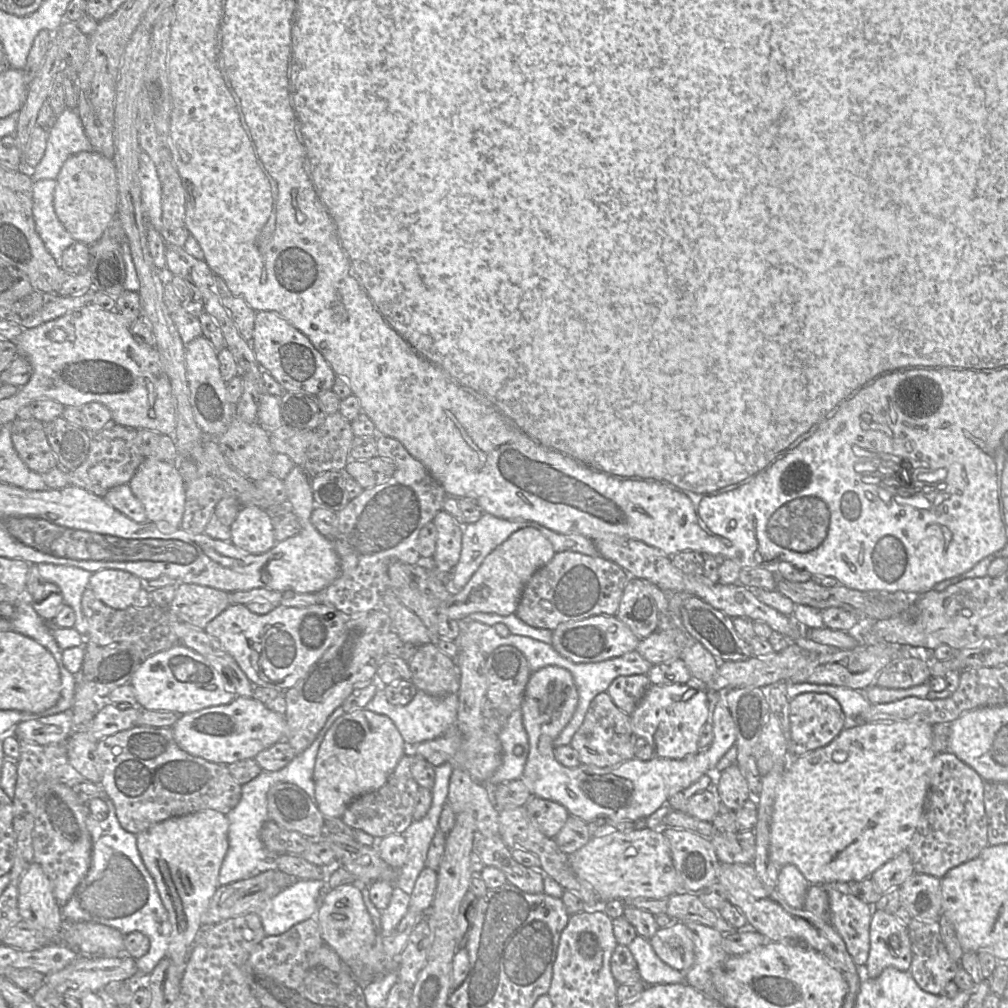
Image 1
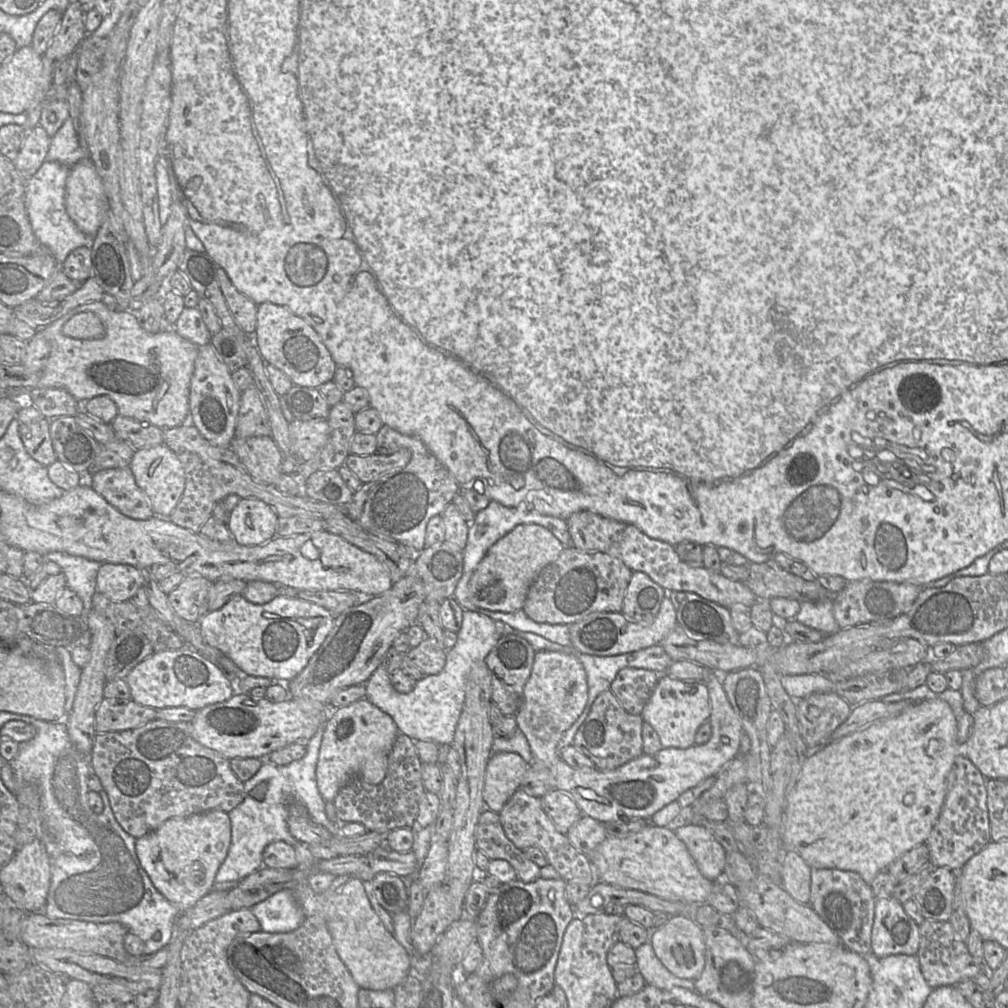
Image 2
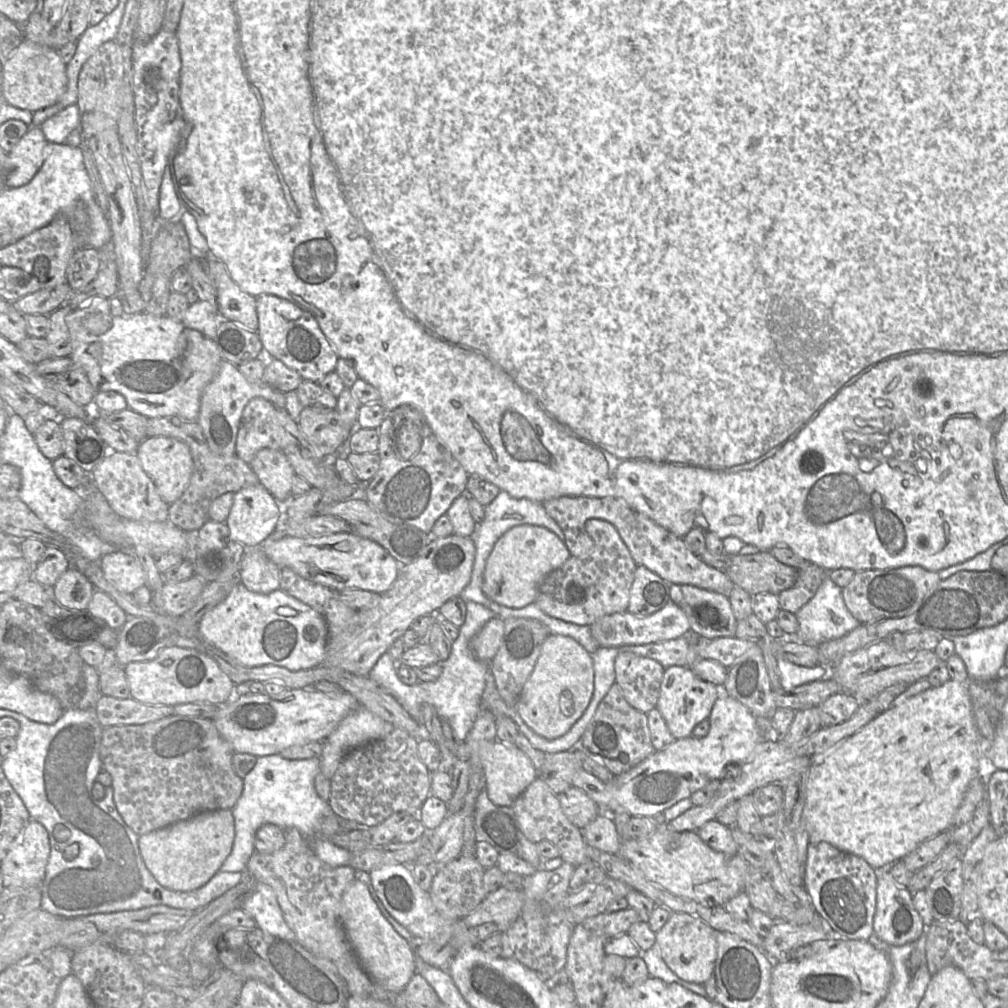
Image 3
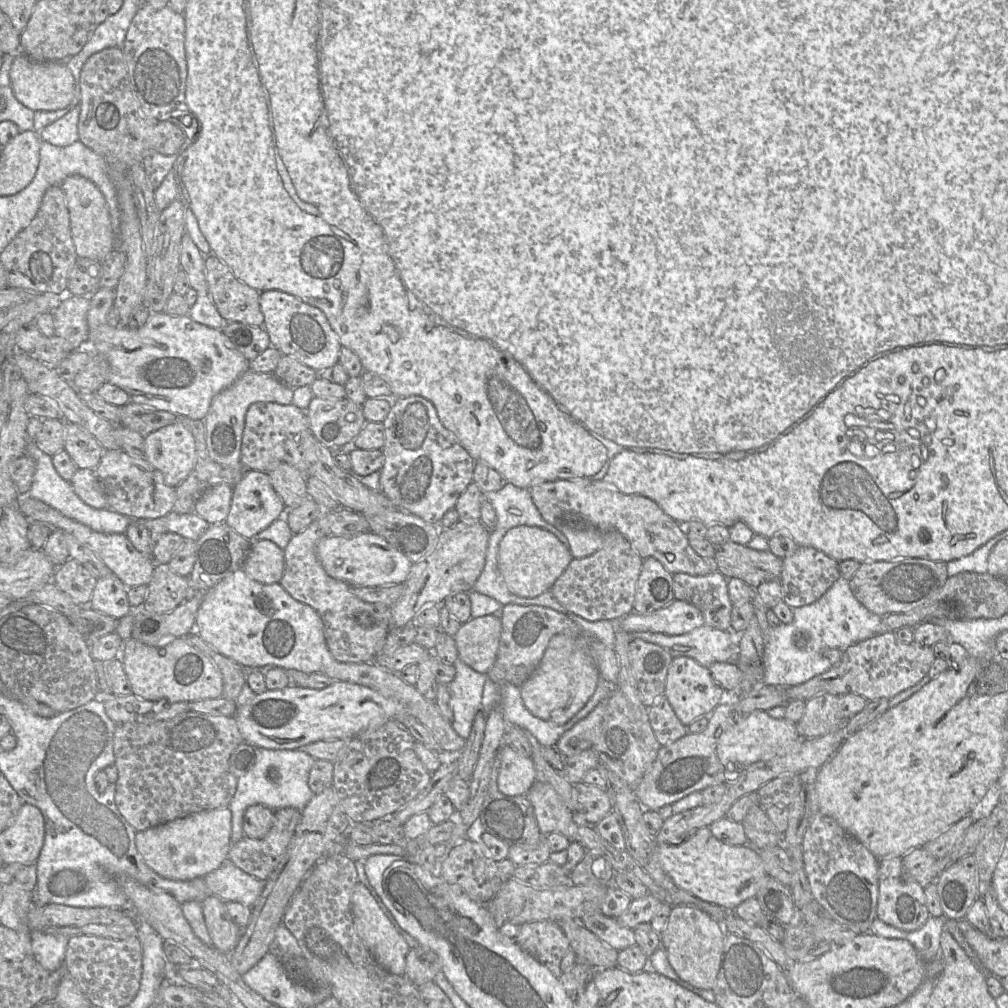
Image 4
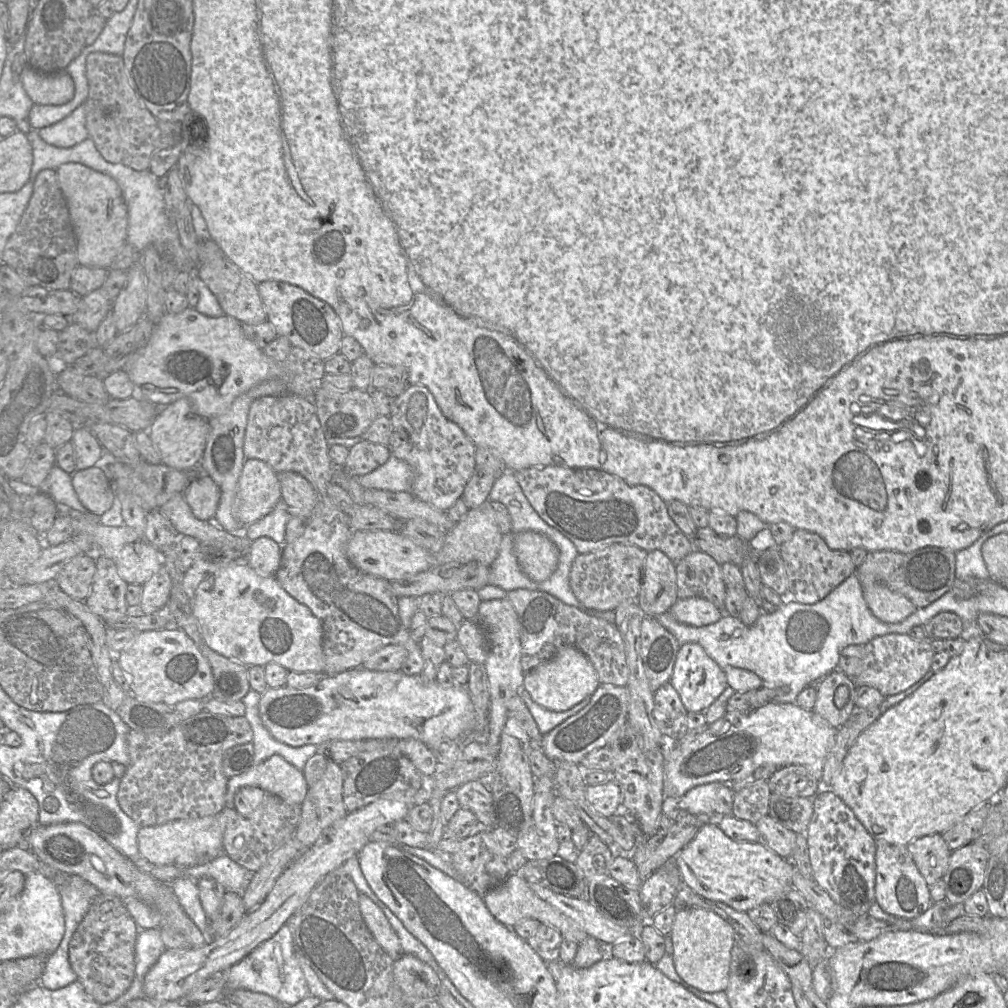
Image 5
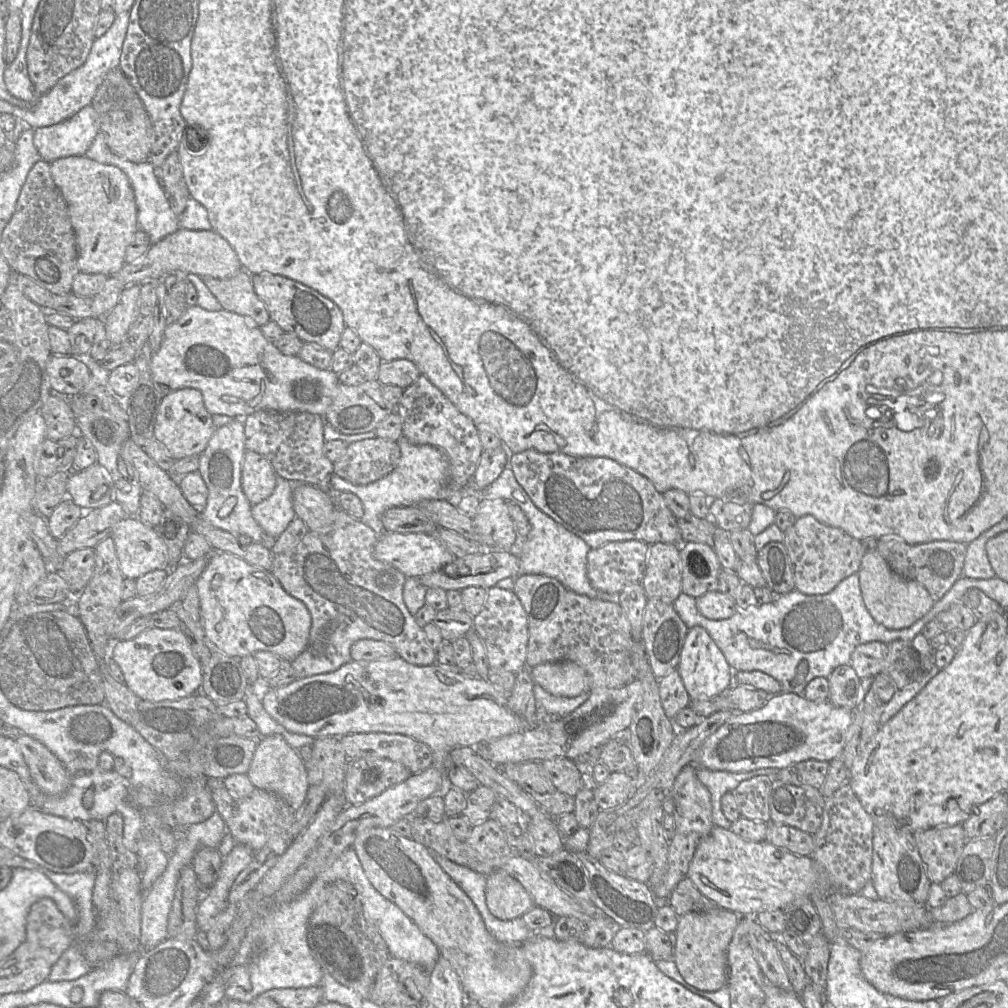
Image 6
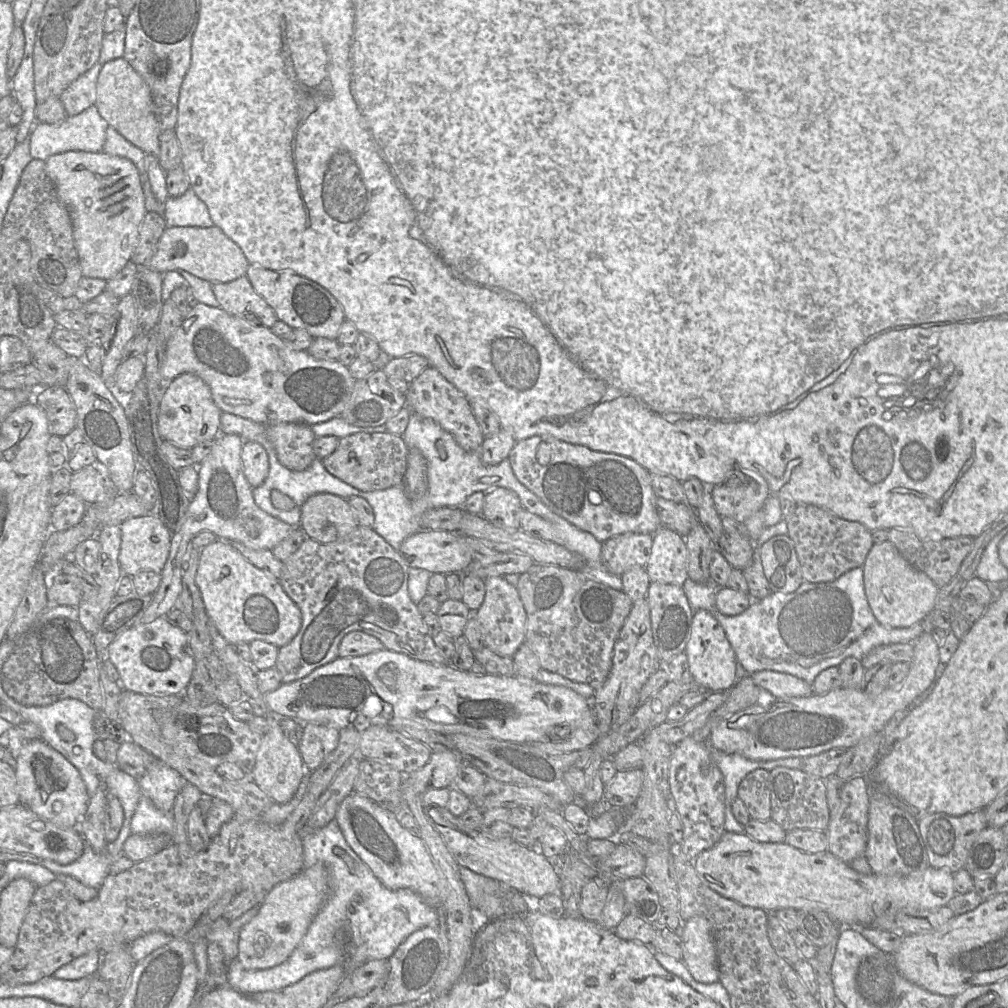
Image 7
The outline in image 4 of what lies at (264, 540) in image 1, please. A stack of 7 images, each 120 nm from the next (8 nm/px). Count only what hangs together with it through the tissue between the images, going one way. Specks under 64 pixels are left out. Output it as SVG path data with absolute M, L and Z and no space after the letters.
M245 469L241 480L233 487L230 511L225 523L241 536L251 540L277 520L284 509L285 506L274 490L268 473Z

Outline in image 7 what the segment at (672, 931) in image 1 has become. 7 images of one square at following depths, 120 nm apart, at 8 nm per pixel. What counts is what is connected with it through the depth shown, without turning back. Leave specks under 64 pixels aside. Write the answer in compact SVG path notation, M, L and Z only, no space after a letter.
M693 916L682 923L682 961L687 969L698 982L719 981L717 949L709 920L704 916Z

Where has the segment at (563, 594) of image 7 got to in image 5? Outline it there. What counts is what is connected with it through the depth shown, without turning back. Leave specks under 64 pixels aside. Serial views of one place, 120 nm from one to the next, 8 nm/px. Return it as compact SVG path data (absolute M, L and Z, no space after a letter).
M519 588L507 593L520 622L521 666L527 673L550 659L563 646L574 646L582 651L594 666L600 684L626 686L629 668L625 645L615 624L589 616L558 598L536 590Z

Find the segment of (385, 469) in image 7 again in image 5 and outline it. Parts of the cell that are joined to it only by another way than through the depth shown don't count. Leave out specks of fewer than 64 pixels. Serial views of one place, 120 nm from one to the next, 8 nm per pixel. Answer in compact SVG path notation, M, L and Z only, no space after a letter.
M363 440L349 449L342 470L355 478L364 476L385 464L390 456L388 446Z

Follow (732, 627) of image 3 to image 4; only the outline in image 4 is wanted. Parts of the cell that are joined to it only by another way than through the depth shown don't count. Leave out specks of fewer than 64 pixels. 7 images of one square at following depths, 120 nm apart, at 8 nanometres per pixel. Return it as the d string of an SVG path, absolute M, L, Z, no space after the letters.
M717 569L704 576L676 573L673 588L674 600L686 601L698 608L704 617L704 625L719 630L731 628L728 579Z

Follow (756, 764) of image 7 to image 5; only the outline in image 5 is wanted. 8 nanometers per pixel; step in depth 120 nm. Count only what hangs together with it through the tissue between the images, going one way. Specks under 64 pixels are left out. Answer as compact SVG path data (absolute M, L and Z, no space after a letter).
M712 782L691 788L679 798L681 812L696 816L711 816L711 821L717 821L718 816L714 813L713 802L717 791L724 785L720 782Z

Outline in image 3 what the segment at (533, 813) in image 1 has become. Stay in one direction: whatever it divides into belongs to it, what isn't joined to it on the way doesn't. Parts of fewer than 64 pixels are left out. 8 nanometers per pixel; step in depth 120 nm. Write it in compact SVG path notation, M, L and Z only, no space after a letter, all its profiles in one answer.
M575 786L569 787L557 797L565 816L580 829L583 829L602 812L585 791Z

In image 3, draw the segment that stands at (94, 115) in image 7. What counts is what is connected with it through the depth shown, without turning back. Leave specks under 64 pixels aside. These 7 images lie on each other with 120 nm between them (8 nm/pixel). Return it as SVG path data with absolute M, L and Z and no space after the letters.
M76 103L45 120L40 128L48 142L65 144L70 133L80 125L80 116Z

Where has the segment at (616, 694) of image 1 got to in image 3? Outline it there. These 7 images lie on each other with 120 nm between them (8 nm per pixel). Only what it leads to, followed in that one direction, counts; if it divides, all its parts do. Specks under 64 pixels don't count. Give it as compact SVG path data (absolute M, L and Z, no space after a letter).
M620 652L615 658L615 683L625 700L647 714L656 707L665 668L657 661L632 652Z

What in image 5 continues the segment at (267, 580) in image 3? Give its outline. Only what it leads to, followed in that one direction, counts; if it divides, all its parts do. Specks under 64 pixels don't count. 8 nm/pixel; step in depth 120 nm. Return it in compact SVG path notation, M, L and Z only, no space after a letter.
M260 537L250 544L247 564L263 577L273 577L280 566L282 547L269 537Z

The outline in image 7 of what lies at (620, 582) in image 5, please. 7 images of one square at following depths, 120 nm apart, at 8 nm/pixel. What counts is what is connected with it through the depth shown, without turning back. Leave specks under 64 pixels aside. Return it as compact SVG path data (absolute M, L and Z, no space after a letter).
M626 533L612 537L602 544L602 563L610 573L622 576L634 566L646 566L652 544L651 534Z

